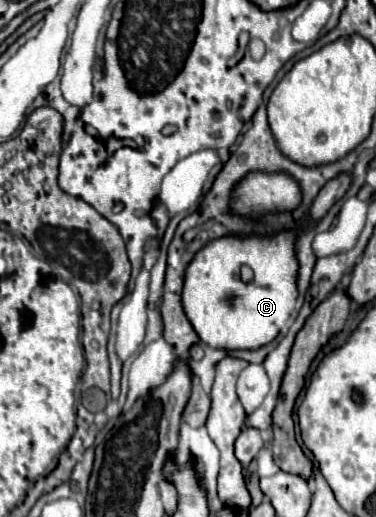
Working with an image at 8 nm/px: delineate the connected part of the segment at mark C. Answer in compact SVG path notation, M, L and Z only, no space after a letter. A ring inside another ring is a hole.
M282 230L278 234L250 234L250 236L222 236L210 240L202 250L196 252L184 272L182 306L184 314L196 330L198 338L206 346L223 350L253 350L270 344L298 302L296 286L296 230ZM248 264L254 270L254 282L242 284L240 268Z

